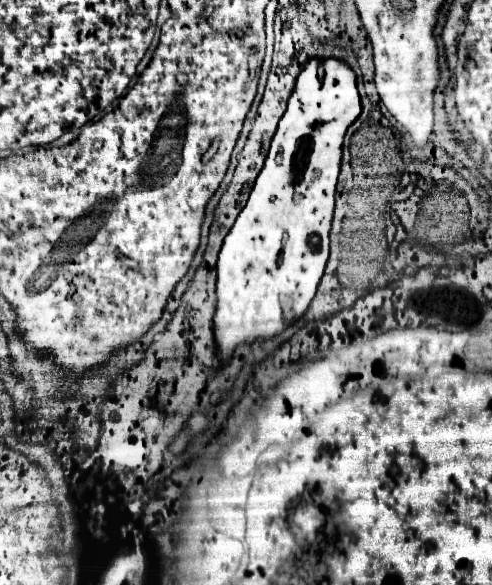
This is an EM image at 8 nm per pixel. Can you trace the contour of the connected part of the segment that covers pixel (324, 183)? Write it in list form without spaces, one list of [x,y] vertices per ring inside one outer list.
[[[314,57],[304,65],[288,99],[288,109],[272,137],[268,157],[252,187],[250,199],[224,239],[218,255],[214,335],[218,357],[222,361],[230,359],[232,349],[240,343],[278,335],[310,307],[328,261],[328,233],[334,213],[334,193],[340,173],[344,135],[360,113],[362,103],[356,87],[356,73],[348,63],[334,57]]]

